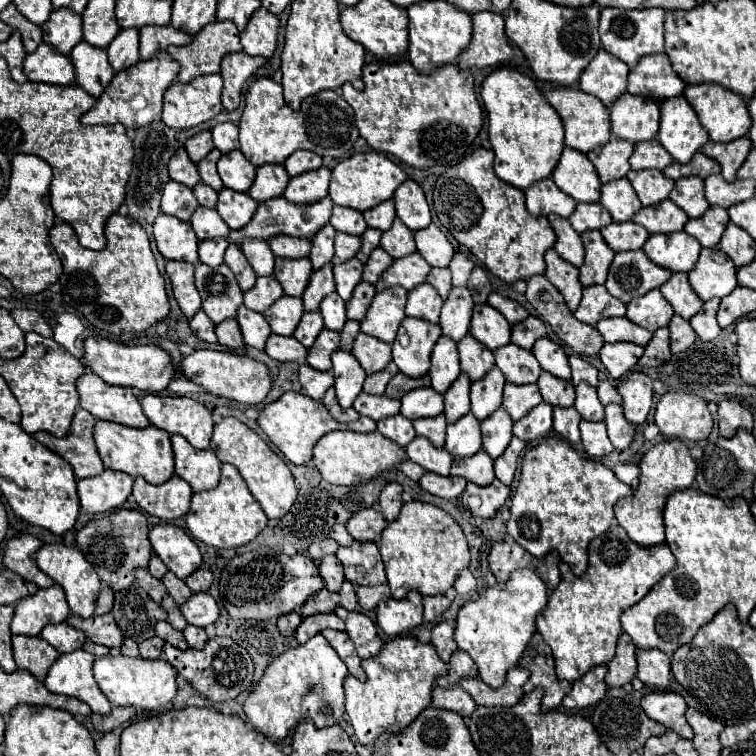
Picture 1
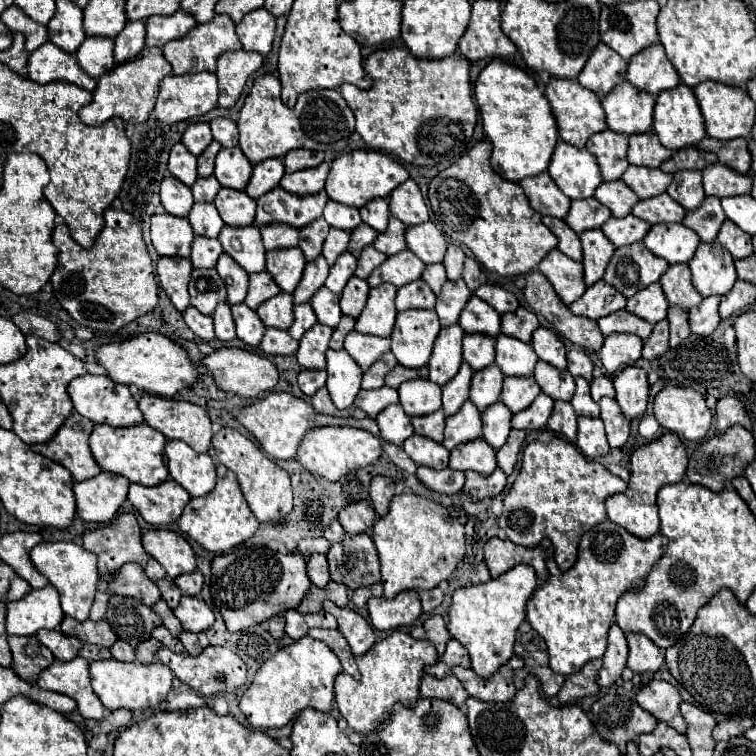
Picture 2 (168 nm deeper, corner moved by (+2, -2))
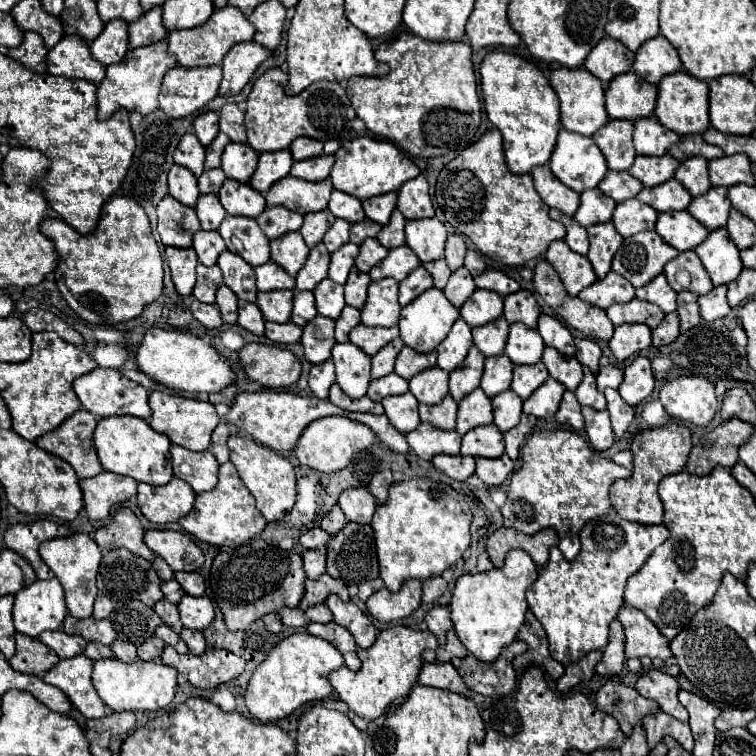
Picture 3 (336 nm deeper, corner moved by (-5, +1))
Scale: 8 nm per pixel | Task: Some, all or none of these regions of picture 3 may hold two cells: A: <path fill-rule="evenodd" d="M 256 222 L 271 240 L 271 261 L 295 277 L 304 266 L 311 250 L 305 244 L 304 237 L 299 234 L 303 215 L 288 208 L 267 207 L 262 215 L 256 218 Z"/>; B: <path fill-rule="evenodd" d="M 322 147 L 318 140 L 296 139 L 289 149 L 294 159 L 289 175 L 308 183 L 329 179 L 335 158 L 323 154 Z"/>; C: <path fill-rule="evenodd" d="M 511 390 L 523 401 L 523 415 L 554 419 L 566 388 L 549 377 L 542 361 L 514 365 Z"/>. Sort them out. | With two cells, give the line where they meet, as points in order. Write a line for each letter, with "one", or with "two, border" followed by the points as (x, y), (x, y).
A: two, border (298, 232), (288, 231), (271, 240)
B: two, border (323, 155), (308, 158), (294, 161)
C: two, border (549, 377), (535, 389), (522, 400)

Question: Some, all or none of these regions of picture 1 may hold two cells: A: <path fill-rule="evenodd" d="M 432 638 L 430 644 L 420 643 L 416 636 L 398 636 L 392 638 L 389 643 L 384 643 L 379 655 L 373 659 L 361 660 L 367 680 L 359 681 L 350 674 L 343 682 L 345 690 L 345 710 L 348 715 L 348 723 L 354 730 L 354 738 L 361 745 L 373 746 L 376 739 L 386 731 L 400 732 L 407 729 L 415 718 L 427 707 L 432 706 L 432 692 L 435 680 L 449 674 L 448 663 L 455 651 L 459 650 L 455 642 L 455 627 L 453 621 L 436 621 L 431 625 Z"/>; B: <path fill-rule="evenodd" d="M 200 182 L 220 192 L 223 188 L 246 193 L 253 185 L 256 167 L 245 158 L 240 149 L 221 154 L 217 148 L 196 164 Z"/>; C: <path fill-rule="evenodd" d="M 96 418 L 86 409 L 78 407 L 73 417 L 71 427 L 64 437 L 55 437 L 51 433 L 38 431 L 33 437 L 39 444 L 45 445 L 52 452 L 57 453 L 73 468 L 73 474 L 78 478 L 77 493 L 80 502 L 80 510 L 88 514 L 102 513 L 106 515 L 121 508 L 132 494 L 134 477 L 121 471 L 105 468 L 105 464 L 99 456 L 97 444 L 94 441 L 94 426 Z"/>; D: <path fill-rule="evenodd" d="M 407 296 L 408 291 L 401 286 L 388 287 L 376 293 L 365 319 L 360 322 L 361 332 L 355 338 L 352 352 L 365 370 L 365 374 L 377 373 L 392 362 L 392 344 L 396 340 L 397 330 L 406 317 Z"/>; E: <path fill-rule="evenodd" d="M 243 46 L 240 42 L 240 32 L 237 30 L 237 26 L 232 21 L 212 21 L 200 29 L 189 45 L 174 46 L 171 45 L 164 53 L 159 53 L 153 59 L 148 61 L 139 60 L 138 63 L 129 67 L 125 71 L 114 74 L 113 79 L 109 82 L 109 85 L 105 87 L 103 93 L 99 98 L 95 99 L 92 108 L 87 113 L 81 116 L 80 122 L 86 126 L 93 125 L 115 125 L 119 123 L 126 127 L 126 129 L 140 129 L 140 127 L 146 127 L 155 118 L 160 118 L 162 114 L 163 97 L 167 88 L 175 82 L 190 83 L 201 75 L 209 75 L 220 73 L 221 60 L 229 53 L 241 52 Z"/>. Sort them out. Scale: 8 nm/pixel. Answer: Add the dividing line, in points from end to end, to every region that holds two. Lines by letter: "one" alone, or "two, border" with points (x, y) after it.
A: two, border (430, 644), (434, 647), (438, 656), (447, 664)
B: two, border (222, 154), (216, 162), (216, 169), (224, 187)
C: two, border (106, 468), (98, 474), (78, 479)
D: two, border (361, 332), (376, 336), (384, 342), (391, 344)
E: two, border (166, 51), (178, 65), (178, 81)

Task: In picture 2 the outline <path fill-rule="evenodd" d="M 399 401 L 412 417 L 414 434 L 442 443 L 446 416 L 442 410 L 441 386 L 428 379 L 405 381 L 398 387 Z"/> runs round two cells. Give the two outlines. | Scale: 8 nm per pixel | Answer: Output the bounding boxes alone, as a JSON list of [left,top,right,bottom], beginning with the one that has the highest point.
[[398,379,442,417],[411,409,446,442]]

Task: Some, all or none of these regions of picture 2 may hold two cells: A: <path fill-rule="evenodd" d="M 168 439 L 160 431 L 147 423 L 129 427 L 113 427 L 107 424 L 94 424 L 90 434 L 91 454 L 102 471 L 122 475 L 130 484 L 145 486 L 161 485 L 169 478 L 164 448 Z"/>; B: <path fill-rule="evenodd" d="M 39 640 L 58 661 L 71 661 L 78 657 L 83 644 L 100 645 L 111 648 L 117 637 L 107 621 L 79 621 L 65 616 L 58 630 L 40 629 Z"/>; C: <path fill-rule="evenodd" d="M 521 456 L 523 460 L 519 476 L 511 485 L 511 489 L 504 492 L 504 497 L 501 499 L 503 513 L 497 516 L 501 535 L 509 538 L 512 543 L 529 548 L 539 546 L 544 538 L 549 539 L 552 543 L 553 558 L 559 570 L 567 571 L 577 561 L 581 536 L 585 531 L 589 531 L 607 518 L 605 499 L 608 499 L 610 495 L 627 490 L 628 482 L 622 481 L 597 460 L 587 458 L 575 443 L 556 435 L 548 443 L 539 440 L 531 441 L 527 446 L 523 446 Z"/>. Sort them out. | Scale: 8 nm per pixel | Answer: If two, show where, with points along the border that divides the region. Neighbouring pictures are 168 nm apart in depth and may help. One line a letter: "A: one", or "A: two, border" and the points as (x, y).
A: one
B: two, border (59, 628), (64, 634), (76, 636), (83, 643)
C: one

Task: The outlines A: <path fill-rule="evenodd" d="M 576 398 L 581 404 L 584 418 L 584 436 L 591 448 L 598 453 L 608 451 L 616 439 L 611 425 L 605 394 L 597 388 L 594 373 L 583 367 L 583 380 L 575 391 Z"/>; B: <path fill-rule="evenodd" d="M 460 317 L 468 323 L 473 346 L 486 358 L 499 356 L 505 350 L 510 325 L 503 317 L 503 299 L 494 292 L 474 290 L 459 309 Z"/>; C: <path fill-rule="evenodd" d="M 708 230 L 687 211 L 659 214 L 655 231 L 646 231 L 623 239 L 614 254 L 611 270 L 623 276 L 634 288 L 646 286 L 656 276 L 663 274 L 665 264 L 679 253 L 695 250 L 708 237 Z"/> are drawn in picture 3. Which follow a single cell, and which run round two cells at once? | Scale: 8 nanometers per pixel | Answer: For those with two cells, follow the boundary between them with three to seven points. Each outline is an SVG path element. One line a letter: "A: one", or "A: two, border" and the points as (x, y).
A: two, border (581, 407), (587, 405), (598, 410), (606, 409)
B: two, border (502, 317), (486, 323), (471, 329)
C: two, border (654, 231), (666, 242), (679, 252)

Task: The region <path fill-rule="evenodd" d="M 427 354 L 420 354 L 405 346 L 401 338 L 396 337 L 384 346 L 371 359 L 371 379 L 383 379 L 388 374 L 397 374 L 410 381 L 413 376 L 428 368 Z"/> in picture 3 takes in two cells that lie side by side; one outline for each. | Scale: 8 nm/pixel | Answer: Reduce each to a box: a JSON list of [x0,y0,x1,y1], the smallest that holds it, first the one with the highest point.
[[371,337,404,379],[395,345,428,381]]

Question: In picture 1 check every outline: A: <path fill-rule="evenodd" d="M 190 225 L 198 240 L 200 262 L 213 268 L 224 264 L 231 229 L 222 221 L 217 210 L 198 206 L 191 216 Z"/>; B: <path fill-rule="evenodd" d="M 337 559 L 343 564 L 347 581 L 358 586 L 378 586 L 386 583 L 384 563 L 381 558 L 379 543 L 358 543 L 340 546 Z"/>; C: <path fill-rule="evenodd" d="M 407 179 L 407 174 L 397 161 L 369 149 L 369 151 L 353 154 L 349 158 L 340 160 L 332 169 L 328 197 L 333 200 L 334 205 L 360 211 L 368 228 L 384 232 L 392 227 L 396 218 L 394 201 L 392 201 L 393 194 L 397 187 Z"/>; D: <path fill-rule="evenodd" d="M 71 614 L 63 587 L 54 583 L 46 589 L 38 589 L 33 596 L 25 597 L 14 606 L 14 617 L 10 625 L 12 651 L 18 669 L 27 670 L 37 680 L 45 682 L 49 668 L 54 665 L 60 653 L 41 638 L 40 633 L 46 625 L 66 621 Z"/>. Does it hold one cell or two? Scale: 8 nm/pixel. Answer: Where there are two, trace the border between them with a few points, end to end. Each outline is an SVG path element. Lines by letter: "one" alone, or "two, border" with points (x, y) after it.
A: two, border (227, 238), (207, 238), (198, 242)
B: one
C: two, border (391, 199), (383, 200), (361, 213)
D: two, border (12, 635), (26, 635), (39, 636)

